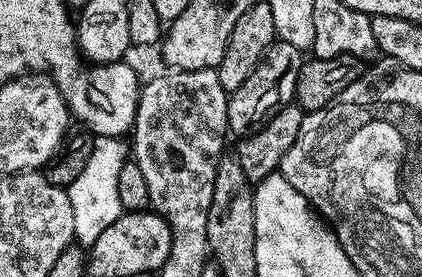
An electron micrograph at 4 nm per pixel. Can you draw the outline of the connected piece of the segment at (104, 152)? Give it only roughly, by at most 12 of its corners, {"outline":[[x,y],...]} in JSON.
{"outline":[[94,137],[67,187],[82,248],[119,220],[120,138]]}

